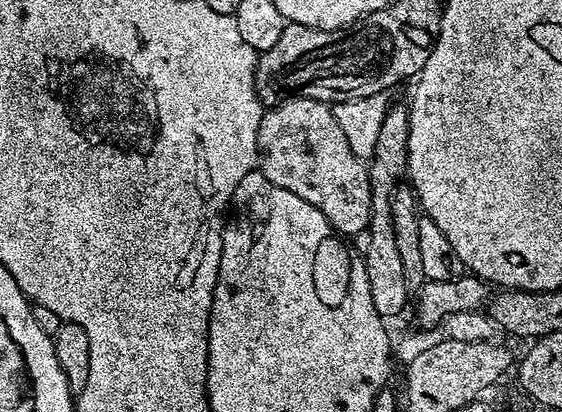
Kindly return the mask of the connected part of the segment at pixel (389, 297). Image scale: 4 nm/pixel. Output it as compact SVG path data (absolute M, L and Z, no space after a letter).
M392 104L385 115L385 123L381 123L381 131L377 134L377 147L369 158L367 174L371 184L371 214L366 228L367 246L361 249L365 263L365 275L369 275L369 295L373 295L373 307L377 315L384 319L395 317L409 305L409 290L405 283L405 266L401 263L401 254L397 252L397 235L393 235L393 215L391 214L391 196L400 188L407 171L407 144L409 143L409 119L411 114L406 104Z

